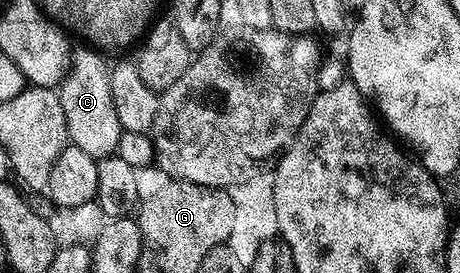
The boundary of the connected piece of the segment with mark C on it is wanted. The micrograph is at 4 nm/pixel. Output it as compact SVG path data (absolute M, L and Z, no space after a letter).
M92 47L84 48L72 50L69 72L65 74L65 79L59 86L63 119L67 123L69 132L68 140L75 147L79 147L79 151L87 151L87 155L92 157L98 159L111 157L117 152L117 144L123 132L119 119L115 116L115 103L111 99L111 83L109 82L111 69L110 66L105 66L105 61L101 58L104 56L98 50Z

